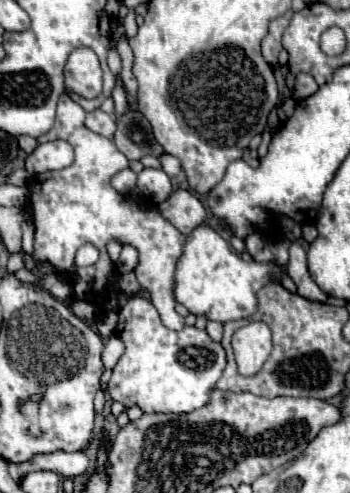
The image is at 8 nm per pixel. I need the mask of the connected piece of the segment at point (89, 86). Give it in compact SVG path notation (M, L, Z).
M76 48L66 62L66 88L72 92L88 92L94 98L102 92L102 68L98 56L88 48Z

